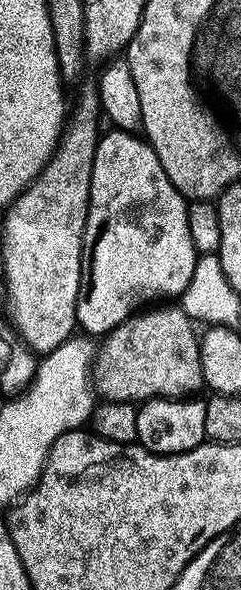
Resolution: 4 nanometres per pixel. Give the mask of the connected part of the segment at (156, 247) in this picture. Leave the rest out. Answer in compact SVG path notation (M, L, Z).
M117 128L103 133L98 140L92 164L90 207L86 217L86 230L82 234L82 257L88 285L84 296L79 297L76 322L91 335L105 336L130 317L135 309L133 298L166 298L169 294L181 295L182 289L192 280L196 251L188 232L187 199L183 198L168 180L160 160L145 137L129 130Z

